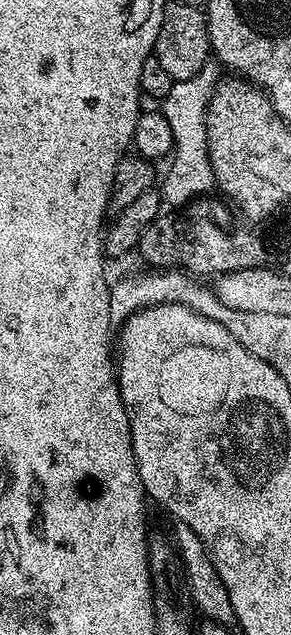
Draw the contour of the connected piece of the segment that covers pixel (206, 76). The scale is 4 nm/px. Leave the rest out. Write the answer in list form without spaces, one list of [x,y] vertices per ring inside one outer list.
[[[205,66],[193,77],[175,80],[173,89],[169,89],[161,101],[163,116],[165,121],[169,121],[169,129],[173,129],[175,142],[173,158],[166,164],[167,176],[164,179],[162,176],[161,179],[161,199],[164,204],[172,203],[175,209],[182,208],[196,197],[206,196],[213,187],[211,162],[207,152],[207,103],[217,86],[213,67]]]

